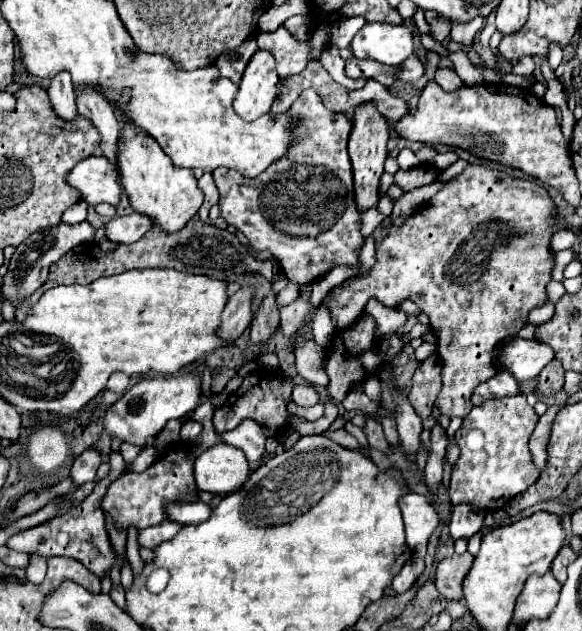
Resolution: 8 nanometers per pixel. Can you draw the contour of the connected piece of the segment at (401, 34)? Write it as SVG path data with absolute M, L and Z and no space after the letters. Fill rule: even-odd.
M366 23L350 43L350 51L356 59L374 59L384 65L400 65L406 57L414 55L414 33L408 25Z

